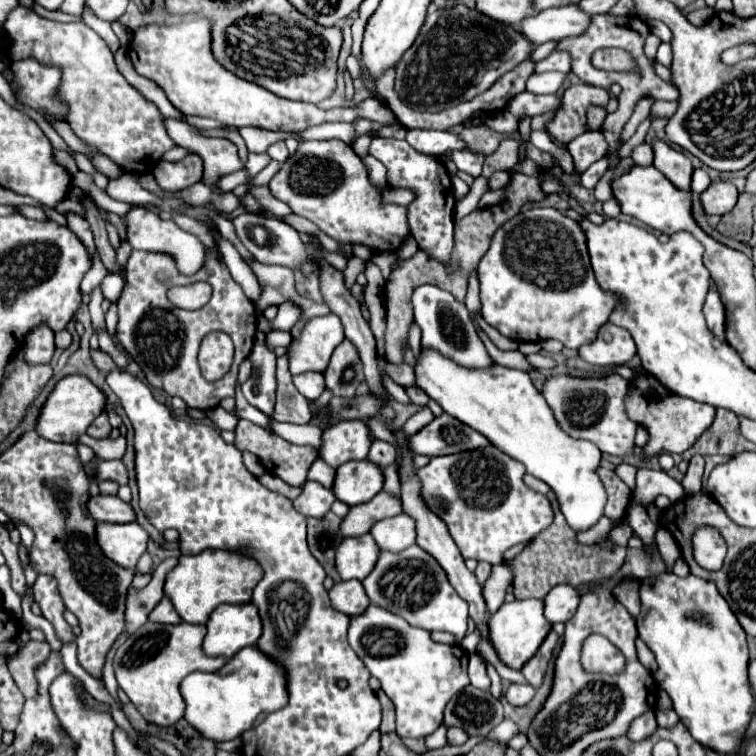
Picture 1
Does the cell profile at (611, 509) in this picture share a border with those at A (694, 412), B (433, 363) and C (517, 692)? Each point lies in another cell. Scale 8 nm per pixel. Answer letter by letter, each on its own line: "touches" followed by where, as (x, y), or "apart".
A: apart
B: touches (603, 487)
C: apart

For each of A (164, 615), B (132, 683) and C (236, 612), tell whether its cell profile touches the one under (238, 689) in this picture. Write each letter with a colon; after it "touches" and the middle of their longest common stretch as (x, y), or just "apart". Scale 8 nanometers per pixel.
A: apart
B: touches (188, 675)
C: touches (241, 649)

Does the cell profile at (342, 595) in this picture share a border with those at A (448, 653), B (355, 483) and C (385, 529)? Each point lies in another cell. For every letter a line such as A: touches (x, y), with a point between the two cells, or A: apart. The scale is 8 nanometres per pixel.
A: touches (361, 612)
B: apart
C: apart

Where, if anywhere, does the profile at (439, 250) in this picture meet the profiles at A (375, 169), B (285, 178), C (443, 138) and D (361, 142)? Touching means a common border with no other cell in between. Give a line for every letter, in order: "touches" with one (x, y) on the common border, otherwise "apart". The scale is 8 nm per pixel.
A: touches (383, 165)
B: touches (407, 220)
C: touches (419, 151)
D: touches (370, 143)

